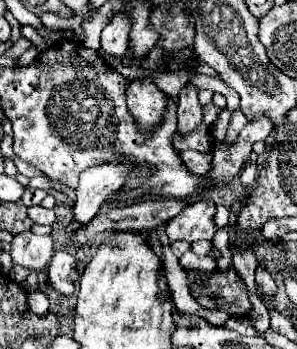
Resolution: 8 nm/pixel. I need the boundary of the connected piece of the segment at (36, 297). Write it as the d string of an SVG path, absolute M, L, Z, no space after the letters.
M40 290L28 292L28 306L30 306L30 310L34 310L34 314L44 316L48 312L48 298L46 298L46 294L42 294Z

